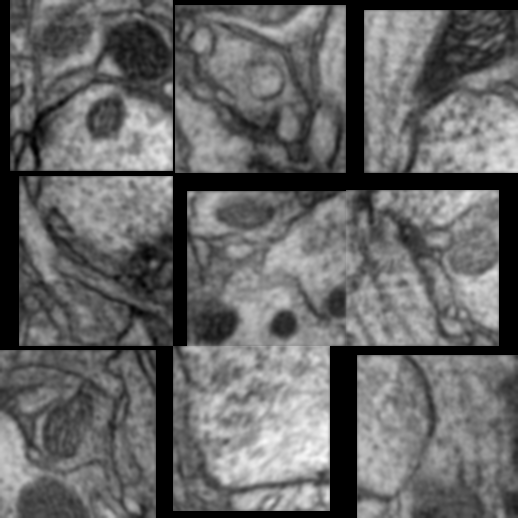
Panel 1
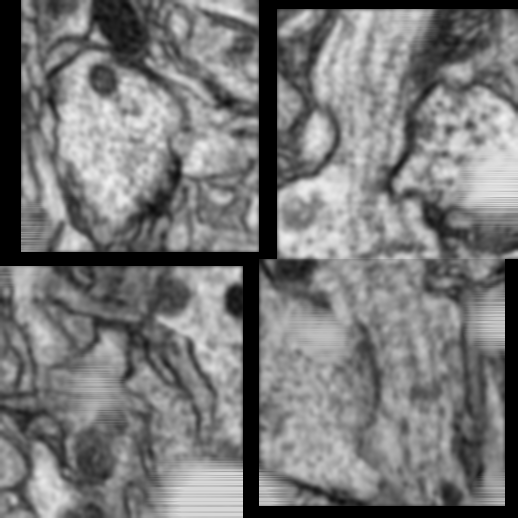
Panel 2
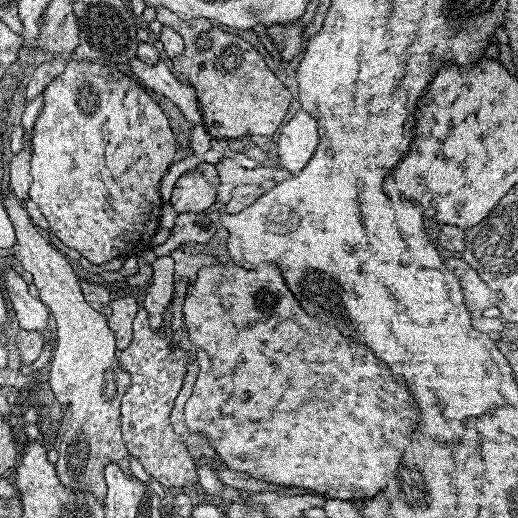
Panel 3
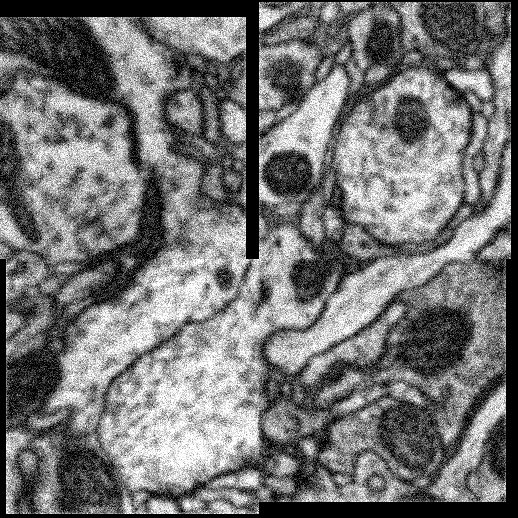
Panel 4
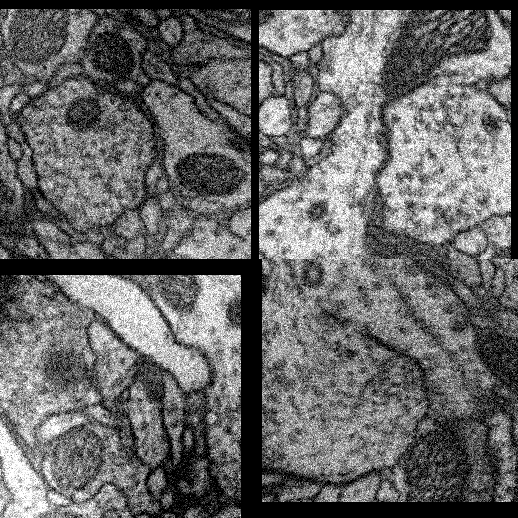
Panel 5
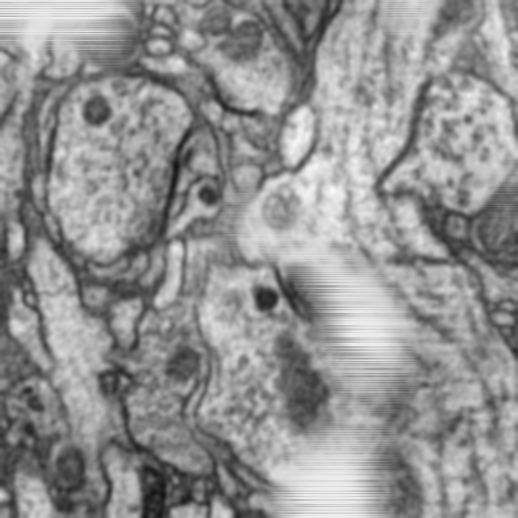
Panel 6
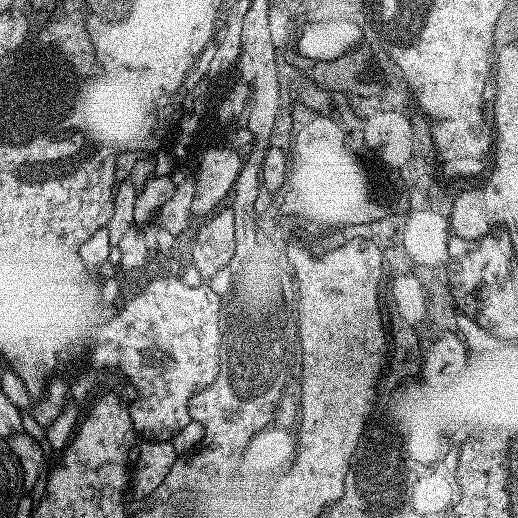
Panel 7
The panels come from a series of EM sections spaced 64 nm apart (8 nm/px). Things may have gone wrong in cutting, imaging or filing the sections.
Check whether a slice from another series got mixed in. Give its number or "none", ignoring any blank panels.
7

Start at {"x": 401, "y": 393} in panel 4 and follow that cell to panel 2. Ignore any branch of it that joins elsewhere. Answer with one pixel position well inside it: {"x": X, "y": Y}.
{"x": 45, "y": 425}

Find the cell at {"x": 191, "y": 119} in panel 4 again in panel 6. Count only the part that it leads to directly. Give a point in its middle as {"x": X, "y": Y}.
{"x": 297, "y": 138}

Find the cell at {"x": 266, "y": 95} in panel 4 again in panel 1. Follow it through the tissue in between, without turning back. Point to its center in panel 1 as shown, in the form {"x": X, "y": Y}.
{"x": 264, "y": 80}

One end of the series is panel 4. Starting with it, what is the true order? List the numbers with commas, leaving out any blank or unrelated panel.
4, 5, 1, 2, 3, 6

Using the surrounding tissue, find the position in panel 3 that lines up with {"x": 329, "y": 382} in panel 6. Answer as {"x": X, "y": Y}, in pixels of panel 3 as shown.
{"x": 346, "y": 381}

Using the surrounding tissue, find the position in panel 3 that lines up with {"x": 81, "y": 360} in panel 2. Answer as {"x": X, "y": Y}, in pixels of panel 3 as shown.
{"x": 99, "y": 333}

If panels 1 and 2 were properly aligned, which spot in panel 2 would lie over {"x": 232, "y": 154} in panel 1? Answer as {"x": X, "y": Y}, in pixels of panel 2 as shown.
{"x": 222, "y": 122}

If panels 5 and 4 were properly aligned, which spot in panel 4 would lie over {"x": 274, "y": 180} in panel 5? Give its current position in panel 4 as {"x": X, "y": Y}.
{"x": 238, "y": 186}

